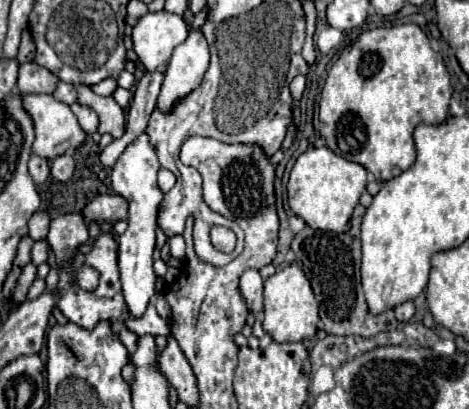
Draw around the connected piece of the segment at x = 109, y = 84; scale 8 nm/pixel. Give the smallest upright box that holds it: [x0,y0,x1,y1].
[90,78,118,96]

